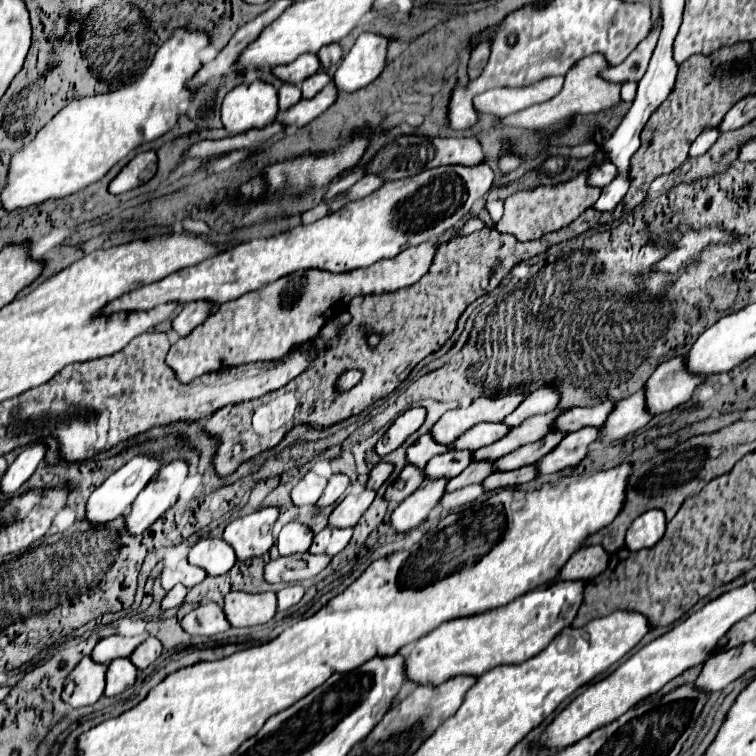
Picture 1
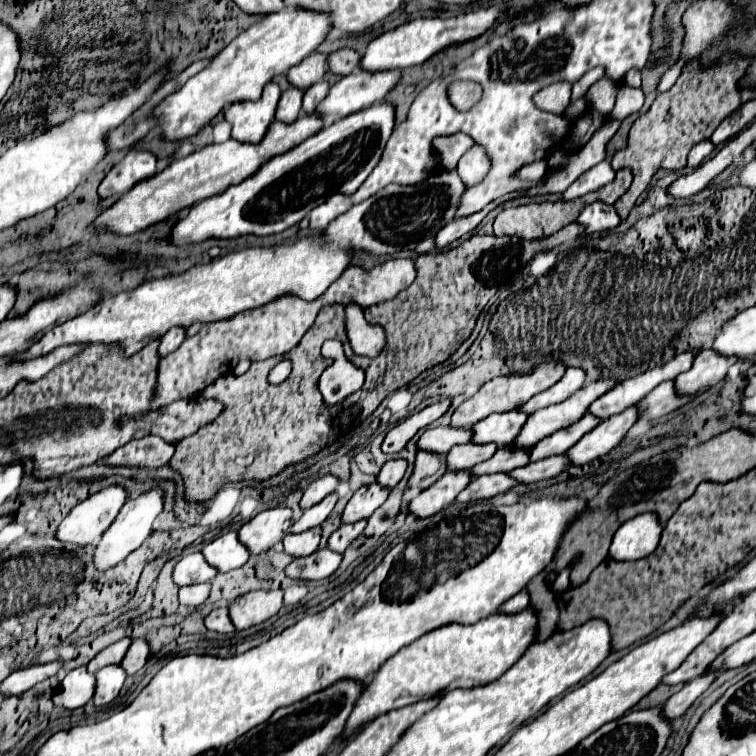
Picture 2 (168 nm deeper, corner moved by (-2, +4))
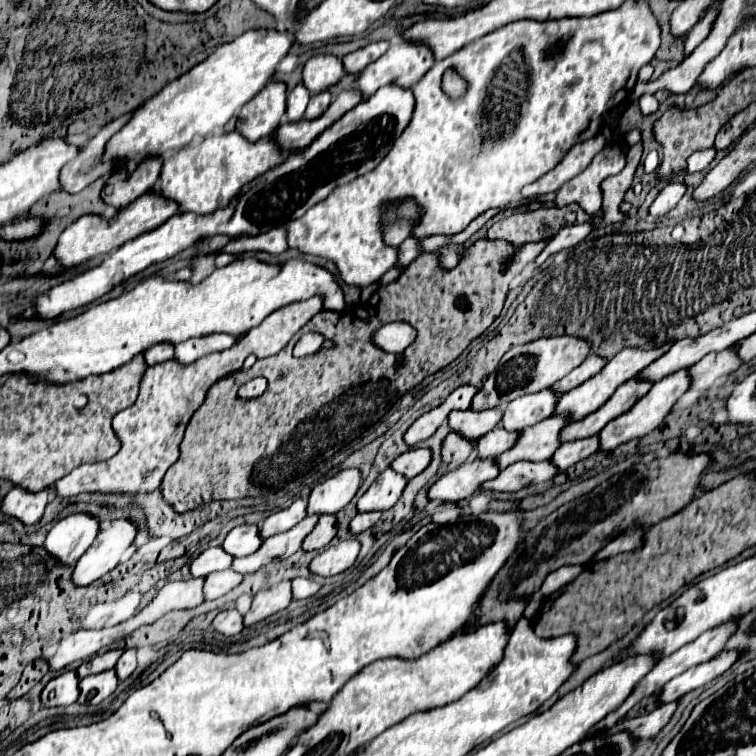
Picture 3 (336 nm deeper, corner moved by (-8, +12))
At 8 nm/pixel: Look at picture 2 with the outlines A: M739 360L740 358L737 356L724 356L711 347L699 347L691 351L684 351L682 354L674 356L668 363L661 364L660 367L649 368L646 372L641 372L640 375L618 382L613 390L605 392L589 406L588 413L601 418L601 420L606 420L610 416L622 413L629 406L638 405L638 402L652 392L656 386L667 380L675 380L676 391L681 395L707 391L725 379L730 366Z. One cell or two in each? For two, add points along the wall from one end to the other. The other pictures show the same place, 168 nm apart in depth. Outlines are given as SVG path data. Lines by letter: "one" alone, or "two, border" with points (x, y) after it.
A: two, border (704, 348), (695, 356), (691, 365), (675, 379)

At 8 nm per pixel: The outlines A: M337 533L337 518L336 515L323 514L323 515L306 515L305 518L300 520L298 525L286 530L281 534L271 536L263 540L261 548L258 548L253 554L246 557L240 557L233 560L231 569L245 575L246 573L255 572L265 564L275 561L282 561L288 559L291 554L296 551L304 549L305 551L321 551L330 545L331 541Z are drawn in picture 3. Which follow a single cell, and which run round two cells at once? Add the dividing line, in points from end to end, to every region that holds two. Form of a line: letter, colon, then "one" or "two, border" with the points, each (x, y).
A: two, border (320, 515), (315, 525), (303, 538), (301, 548)

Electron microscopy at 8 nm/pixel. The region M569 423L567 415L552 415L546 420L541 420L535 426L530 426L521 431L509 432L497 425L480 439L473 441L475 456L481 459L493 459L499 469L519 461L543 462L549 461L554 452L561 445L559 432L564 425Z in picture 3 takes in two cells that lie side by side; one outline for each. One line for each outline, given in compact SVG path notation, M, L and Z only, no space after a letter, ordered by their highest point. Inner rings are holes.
M552 415L546 420L541 420L535 426L522 429L512 448L495 456L494 463L499 469L503 469L509 464L519 461L534 463L549 461L561 445L560 429L568 423L567 415Z
M497 425L480 439L473 441L475 456L481 459L493 459L512 448L519 431L509 432Z

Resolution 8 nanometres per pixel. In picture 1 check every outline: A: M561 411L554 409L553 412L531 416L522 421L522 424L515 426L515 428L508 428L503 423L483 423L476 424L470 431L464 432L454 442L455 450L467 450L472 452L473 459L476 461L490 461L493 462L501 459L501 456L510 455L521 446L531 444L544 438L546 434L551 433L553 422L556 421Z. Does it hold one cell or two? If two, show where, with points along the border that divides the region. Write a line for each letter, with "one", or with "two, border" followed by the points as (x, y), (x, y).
A: two, border (511, 429), (500, 439), (479, 447), (472, 452)

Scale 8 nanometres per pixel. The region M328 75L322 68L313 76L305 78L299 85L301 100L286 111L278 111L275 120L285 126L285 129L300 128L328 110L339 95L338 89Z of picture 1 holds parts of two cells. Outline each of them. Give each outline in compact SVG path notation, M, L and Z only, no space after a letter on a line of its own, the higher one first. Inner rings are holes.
M320 69L313 76L308 76L305 80L300 83L299 88L302 93L303 98L313 98L314 95L317 95L318 92L321 92L328 83L331 83L332 80L328 76L325 69Z
M328 83L313 98L301 97L301 100L294 104L293 107L288 108L286 111L278 111L275 120L285 126L285 129L306 126L311 120L328 110L332 103L335 102L337 95L339 95L339 91L336 89L335 84Z

